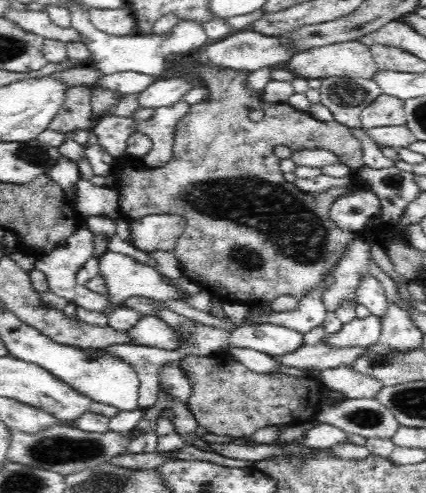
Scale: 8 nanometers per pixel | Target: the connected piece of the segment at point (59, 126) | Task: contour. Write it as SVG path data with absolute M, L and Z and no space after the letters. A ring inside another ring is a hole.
M71 86L67 89L67 100L59 114L49 123L48 129L63 134L77 129L87 129L92 121L92 88L89 86Z

